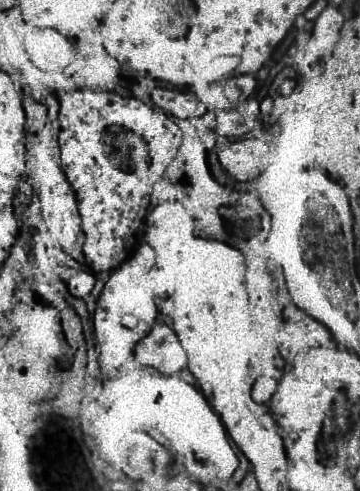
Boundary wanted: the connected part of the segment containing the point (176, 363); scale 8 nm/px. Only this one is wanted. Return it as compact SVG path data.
M155 324L153 330L135 346L139 364L157 370L163 376L179 374L187 368L187 352L175 330L167 324Z

